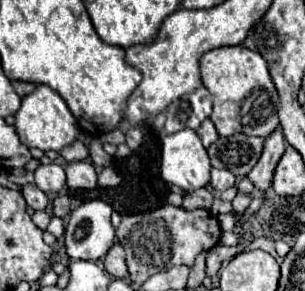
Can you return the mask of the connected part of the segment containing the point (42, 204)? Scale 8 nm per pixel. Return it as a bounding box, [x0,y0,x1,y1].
[21,184,49,210]

